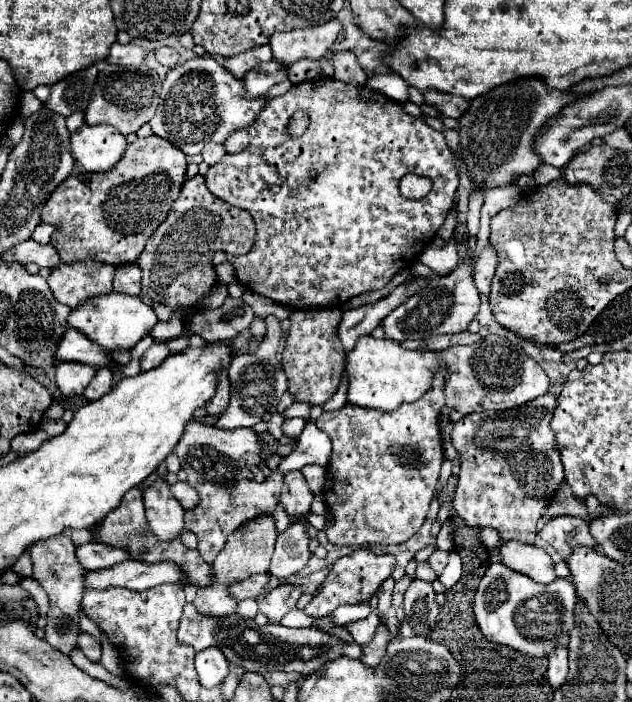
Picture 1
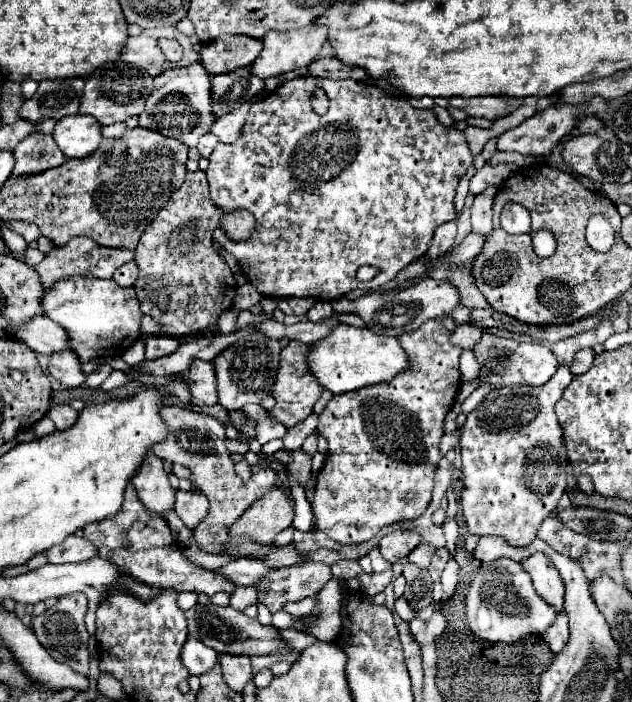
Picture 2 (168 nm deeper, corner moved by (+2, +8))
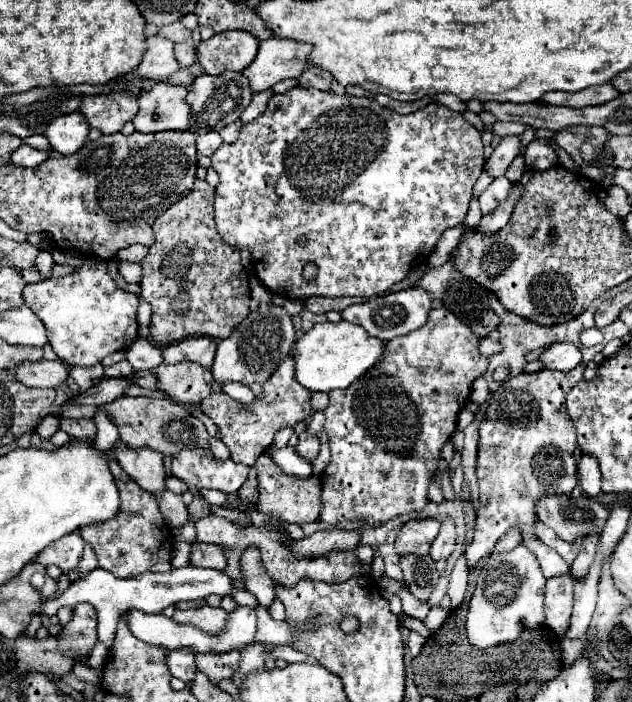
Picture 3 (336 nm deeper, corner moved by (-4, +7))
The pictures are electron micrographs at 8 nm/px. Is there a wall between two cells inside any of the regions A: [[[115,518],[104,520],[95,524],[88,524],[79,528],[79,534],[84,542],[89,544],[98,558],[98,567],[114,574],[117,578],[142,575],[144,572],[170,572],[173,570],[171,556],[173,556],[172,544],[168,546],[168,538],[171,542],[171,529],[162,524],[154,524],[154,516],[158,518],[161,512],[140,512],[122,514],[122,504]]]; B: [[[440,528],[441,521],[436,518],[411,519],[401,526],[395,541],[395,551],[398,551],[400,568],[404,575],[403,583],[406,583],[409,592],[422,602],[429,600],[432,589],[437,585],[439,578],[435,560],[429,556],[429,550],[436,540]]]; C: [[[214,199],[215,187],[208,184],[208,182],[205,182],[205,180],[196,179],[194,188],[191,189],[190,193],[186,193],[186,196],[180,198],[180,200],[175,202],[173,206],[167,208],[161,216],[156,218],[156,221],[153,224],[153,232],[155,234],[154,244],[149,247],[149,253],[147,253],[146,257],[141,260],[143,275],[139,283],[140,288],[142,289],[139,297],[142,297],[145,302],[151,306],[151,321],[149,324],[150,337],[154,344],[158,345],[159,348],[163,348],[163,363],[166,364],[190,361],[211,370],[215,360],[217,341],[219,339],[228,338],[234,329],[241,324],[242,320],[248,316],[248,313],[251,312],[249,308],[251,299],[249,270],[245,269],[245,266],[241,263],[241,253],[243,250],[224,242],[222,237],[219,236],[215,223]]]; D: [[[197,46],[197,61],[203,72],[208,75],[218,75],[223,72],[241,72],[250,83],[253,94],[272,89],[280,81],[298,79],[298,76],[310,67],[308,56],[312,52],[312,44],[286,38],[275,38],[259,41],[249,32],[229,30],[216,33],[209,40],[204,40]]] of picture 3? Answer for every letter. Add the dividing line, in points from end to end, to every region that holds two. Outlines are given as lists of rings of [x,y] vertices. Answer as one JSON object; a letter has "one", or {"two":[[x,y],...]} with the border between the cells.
{"A":"one","B":{"two":[[399,555],[409,552],[428,555]]},"C":{"two":[[217,340],[206,335],[192,336],[170,343],[163,349]]},"D":{"two":[[259,41],[255,56],[241,72]]}}

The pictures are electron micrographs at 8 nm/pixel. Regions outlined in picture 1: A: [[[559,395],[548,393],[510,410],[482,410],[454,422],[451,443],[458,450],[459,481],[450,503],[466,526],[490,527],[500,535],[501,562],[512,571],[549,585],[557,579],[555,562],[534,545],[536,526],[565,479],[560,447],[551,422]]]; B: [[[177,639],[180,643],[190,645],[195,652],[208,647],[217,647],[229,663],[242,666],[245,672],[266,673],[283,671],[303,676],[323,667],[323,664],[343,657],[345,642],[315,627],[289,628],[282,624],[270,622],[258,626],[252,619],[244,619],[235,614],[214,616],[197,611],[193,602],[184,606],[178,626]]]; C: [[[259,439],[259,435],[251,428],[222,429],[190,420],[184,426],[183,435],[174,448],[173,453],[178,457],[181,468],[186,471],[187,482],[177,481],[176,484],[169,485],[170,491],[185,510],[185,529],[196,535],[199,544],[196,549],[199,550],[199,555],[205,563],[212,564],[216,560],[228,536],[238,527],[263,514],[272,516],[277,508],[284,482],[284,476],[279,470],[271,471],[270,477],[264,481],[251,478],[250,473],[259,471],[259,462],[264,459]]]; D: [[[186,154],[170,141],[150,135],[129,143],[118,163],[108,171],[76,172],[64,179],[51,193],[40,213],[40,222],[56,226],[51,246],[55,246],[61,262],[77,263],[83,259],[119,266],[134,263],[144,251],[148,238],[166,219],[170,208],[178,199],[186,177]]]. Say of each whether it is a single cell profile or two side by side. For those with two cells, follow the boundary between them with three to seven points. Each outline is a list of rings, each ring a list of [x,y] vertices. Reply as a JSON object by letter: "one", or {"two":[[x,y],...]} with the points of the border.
{"A":{"two":[[500,544],[507,541],[518,541],[533,545]]},"B":"one","C":{"two":[[187,481],[200,497],[197,505],[185,512]]},"D":"one"}

